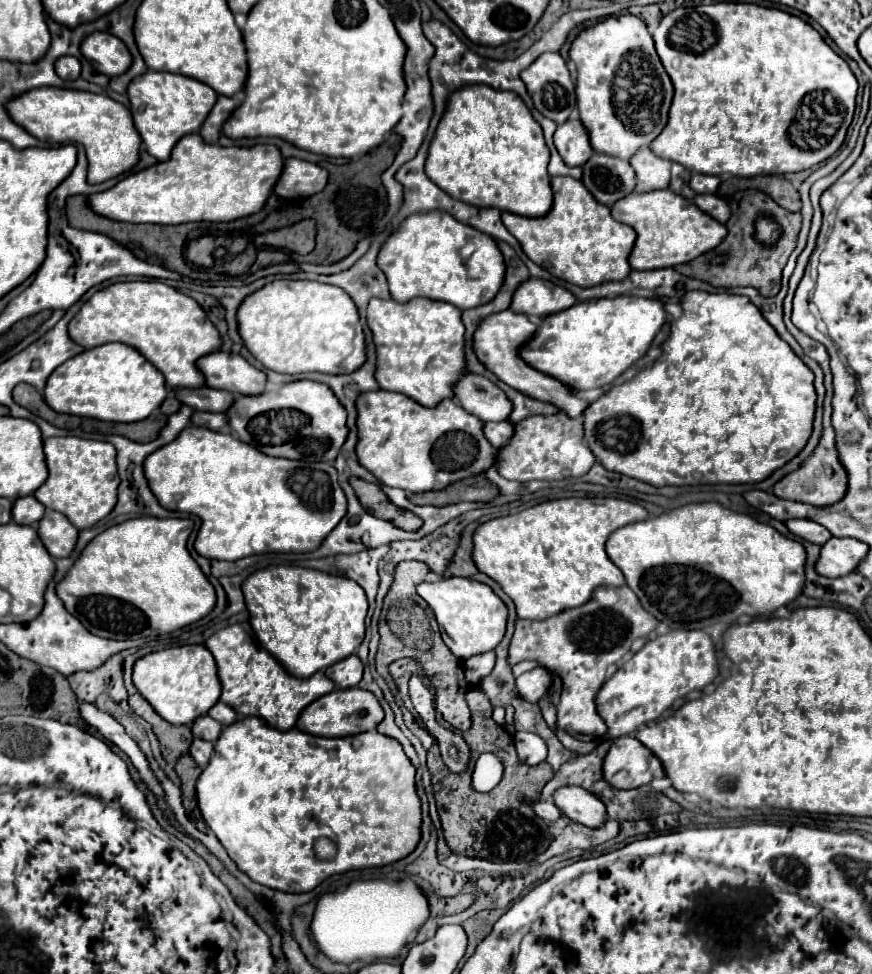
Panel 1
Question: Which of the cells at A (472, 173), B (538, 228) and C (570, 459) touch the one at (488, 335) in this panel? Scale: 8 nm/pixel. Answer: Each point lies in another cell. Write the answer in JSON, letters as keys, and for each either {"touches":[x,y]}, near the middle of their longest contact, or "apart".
{"A":"apart","B":"apart","C":{"touches":[569,415]}}

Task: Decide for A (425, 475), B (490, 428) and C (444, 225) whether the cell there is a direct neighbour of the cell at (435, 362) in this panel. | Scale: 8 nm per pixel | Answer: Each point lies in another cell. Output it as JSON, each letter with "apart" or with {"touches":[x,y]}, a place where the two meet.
{"A":{"touches":[415,399]},"B":"apart","C":{"touches":[427,298]}}

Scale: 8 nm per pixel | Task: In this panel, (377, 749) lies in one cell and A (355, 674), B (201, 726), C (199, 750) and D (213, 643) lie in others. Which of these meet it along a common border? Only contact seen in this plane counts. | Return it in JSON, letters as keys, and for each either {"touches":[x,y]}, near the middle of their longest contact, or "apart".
{"A":"apart","B":{"touches":[219,735]},"C":{"touches":[210,757]},"D":{"touches":[267,722]}}

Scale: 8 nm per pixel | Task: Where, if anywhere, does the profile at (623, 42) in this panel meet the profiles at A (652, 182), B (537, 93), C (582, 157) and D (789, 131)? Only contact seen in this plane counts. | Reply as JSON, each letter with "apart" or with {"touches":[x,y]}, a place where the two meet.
{"A":{"touches":[637,150]},"B":{"touches":[576,97]},"C":{"touches":[586,132]},"D":{"touches":[671,83]}}

